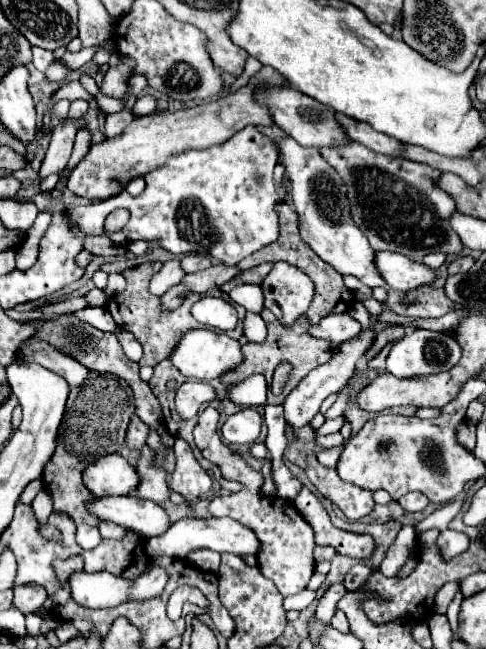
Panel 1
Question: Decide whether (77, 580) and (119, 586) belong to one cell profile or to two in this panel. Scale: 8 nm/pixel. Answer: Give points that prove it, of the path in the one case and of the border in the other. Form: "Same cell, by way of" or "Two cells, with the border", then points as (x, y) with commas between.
Same cell, by way of (98, 588)

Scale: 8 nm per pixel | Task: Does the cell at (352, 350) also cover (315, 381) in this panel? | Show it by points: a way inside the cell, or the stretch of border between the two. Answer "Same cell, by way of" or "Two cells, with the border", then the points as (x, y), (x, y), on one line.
Same cell, by way of (335, 366)

